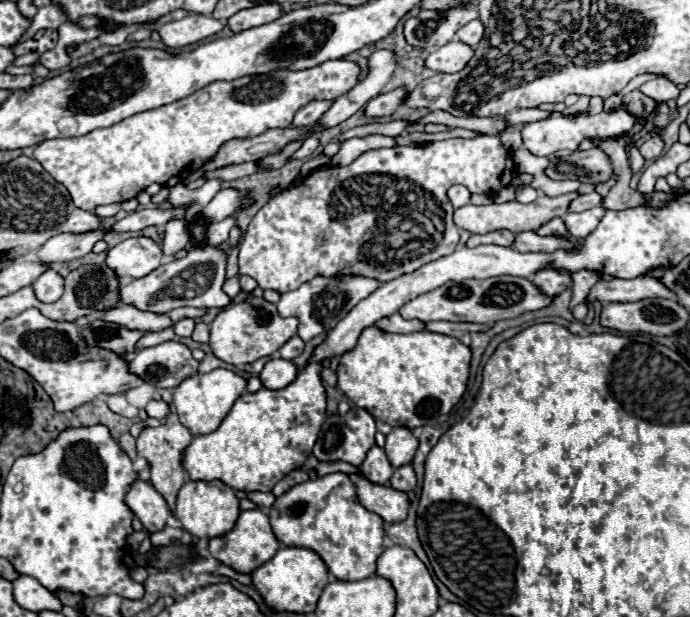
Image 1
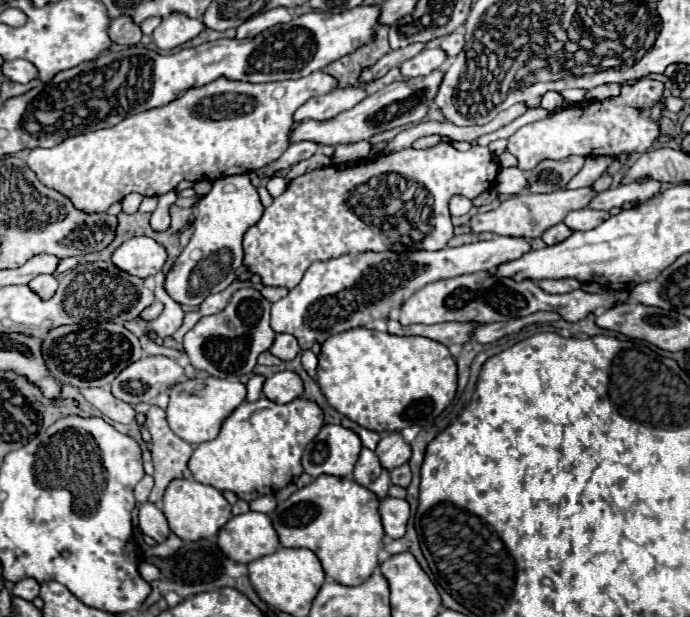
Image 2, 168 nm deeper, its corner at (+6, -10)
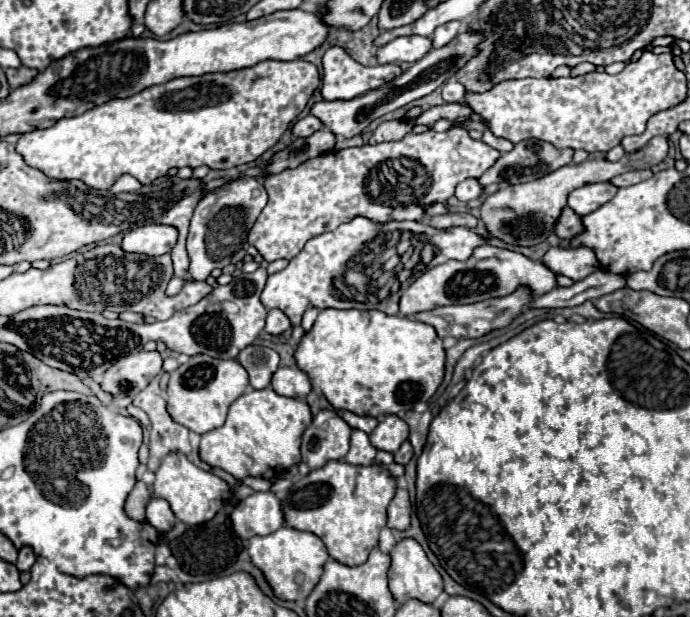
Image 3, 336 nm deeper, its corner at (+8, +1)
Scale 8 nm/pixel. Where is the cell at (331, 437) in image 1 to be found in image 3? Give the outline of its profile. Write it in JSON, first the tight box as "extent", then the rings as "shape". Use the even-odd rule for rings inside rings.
{"extent":[302,410,352,470],"shape":[[[322,410],[302,434],[302,462],[312,470],[330,460],[342,460],[350,448],[352,428],[334,412]]]}

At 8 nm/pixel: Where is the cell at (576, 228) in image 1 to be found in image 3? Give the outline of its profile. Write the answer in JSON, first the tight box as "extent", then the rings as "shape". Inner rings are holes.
{"extent":[568,182,618,216],"shape":[[[600,182],[600,184],[588,184],[582,186],[578,190],[574,190],[568,196],[568,206],[578,214],[578,216],[586,216],[594,210],[598,210],[600,206],[604,206],[606,202],[610,202],[616,196],[618,188],[612,186],[610,182]]]}

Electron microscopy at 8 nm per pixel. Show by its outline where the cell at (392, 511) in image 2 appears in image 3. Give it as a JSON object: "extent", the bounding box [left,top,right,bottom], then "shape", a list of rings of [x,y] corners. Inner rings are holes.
{"extent":[388,488,410,530],"shape":[[[398,488],[388,506],[388,528],[406,530],[410,526],[410,498],[406,488]]]}

